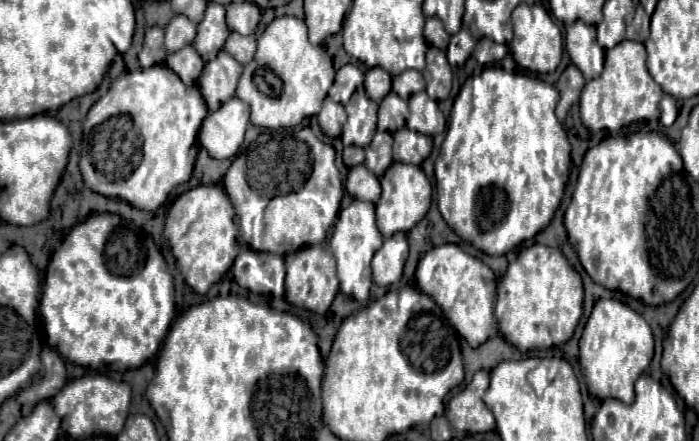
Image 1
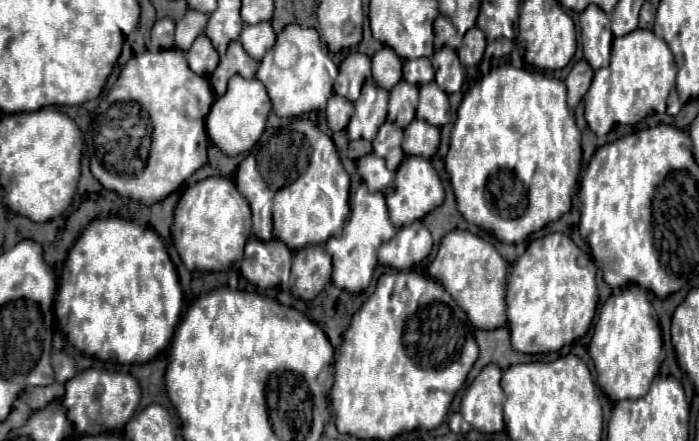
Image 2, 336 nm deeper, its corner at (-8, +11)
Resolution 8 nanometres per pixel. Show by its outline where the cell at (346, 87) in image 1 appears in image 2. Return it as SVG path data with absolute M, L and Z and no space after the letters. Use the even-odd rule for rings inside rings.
M350 54L344 62L340 64L340 74L334 82L334 92L340 96L346 96L352 106L356 98L360 96L364 84L373 82L371 75L371 59L366 54Z

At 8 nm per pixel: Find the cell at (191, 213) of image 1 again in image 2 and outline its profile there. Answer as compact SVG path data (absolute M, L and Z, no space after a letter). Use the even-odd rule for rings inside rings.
M210 176L182 194L172 224L172 240L188 270L226 270L242 258L250 226L250 206L234 182L224 176Z

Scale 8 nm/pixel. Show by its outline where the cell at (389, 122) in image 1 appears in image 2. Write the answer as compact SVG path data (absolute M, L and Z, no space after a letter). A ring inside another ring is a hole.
M400 80L389 92L388 120L398 122L404 112L406 118L412 118L412 110L418 103L418 86Z

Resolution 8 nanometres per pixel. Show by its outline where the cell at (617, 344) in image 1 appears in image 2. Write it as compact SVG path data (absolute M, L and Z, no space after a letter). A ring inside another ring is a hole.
M636 286L618 296L612 294L604 302L598 322L594 324L588 352L598 374L598 386L608 394L610 400L638 400L646 396L650 382L660 368L662 334L658 322L652 316L652 306Z

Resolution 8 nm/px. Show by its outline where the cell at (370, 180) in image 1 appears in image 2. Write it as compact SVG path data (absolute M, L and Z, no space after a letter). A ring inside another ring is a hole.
M374 152L362 156L358 160L358 174L366 182L370 192L384 192L394 180L394 172L390 172L380 156L374 156Z

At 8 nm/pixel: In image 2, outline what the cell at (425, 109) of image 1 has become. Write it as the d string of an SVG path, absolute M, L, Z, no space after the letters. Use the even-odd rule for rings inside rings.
M436 82L420 86L420 100L416 108L416 118L426 120L434 126L444 126L450 122L450 104L448 94L438 88Z

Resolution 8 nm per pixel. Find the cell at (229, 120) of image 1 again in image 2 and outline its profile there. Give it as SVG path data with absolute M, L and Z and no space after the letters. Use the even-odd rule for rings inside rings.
M234 76L230 78L226 94L212 104L212 110L206 116L206 132L212 144L216 144L228 156L248 152L262 136L270 110L270 98L266 96L266 88L260 80L242 80L242 76Z

